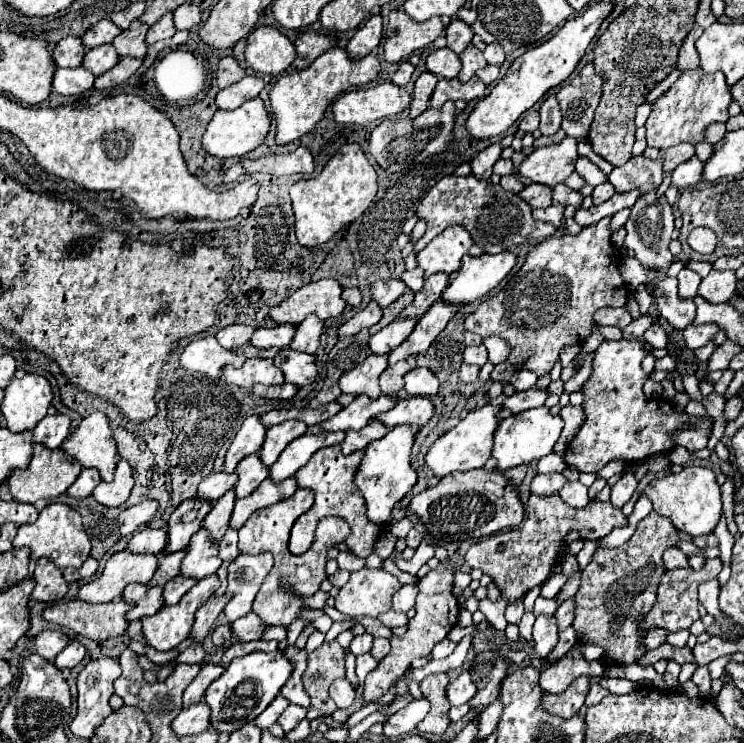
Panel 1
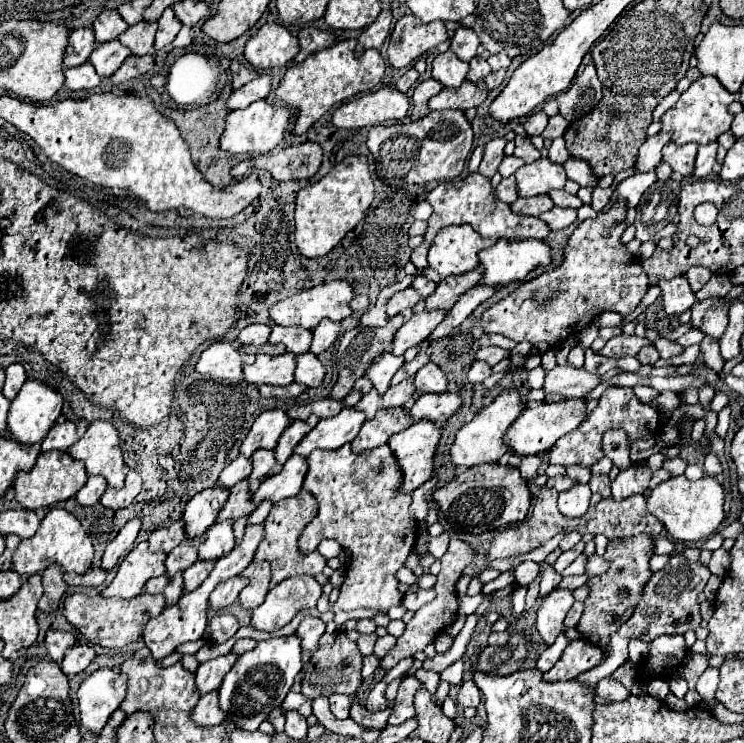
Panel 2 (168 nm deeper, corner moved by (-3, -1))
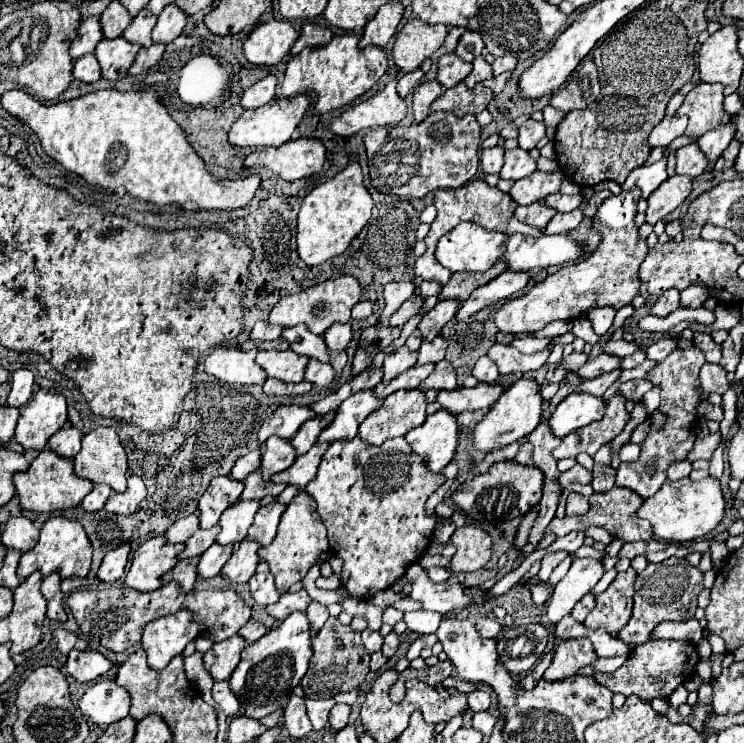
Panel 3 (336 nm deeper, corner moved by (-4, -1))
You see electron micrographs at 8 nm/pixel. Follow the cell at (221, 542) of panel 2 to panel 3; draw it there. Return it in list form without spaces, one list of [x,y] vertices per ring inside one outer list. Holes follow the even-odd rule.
[[[237,501],[229,509],[223,511],[221,521],[219,521],[219,535],[217,543],[219,545],[229,545],[229,543],[239,543],[247,537],[247,529],[251,527],[251,521],[259,509],[259,501]]]

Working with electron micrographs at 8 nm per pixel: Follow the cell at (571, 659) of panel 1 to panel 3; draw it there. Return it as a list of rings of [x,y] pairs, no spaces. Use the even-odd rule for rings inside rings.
[[[567,639],[555,647],[551,665],[545,671],[547,681],[561,681],[565,677],[577,675],[585,665],[591,665],[597,659],[597,653],[589,639]]]

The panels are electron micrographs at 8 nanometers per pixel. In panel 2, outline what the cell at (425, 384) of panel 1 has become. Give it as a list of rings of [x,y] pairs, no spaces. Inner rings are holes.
[[[430,361],[416,373],[414,385],[422,393],[444,393],[446,391],[446,375]]]

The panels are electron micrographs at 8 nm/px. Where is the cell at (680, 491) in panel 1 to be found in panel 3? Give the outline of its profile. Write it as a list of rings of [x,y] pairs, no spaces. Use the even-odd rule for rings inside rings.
[[[707,477],[703,481],[691,481],[691,479],[679,479],[673,483],[667,481],[653,497],[645,499],[637,511],[639,517],[651,523],[653,533],[659,539],[673,543],[687,543],[705,537],[719,525],[723,513],[725,513],[725,499],[719,481],[713,477]]]

